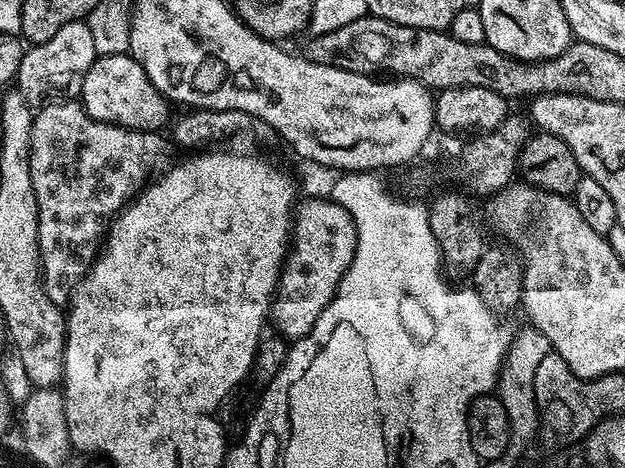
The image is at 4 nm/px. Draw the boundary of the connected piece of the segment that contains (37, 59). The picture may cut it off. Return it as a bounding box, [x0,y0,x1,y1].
[17,22,97,105]

